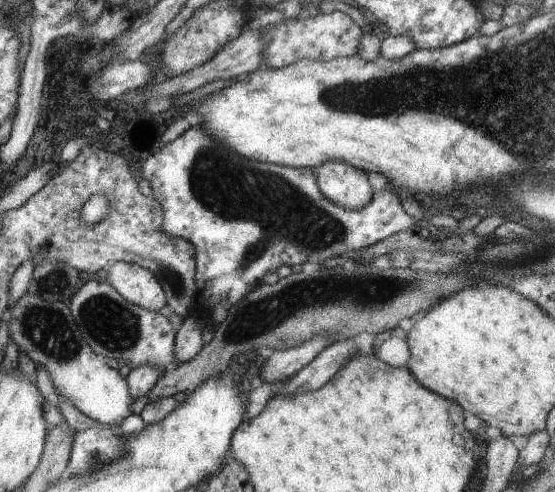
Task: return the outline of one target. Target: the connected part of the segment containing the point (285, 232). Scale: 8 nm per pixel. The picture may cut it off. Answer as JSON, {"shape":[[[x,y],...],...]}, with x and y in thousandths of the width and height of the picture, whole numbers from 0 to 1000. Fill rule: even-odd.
{"shape":[[[346,248],[341,262],[319,283],[290,297],[286,311],[268,317],[258,331],[258,360],[274,380],[274,400],[294,423],[292,463],[310,480],[339,490],[351,508],[355,616],[348,616],[344,644],[368,650],[380,646],[387,620],[404,616],[413,628],[434,612],[470,579],[476,559],[497,553],[505,539],[524,543],[537,535],[577,537],[625,512],[643,512],[728,465],[753,472],[760,463],[782,470],[804,461],[807,467],[829,472],[829,447],[807,435],[791,433],[775,447],[750,449],[726,427],[724,402],[717,400],[705,370],[694,372],[697,380],[679,384],[668,413],[654,425],[634,427],[604,417],[577,390],[568,348],[562,343],[445,323],[393,293],[357,248]]]}

